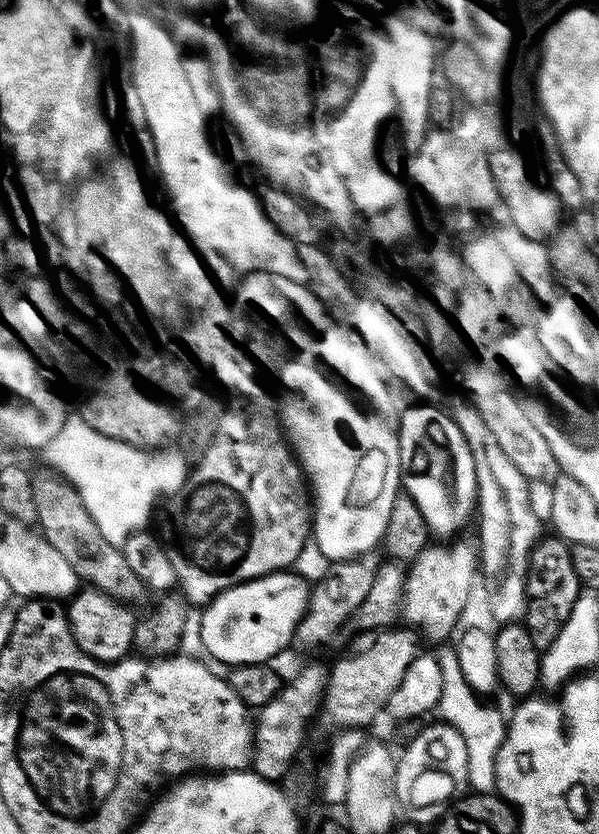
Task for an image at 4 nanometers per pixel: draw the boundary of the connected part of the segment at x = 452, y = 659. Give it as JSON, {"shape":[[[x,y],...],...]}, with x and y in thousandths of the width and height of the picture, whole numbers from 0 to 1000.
{"shape":[[[748,779],[733,785],[741,808],[741,823],[733,848],[743,862],[766,874],[780,890],[780,928],[783,944],[796,950],[821,950],[831,938],[831,905],[835,892],[846,878],[846,862],[825,847],[798,844],[791,829],[776,818],[760,781]]]}

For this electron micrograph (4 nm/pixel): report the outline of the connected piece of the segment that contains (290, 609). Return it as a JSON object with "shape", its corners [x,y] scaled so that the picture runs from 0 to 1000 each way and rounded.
{"shape":[[[462,683],[434,691],[429,695],[414,695],[366,710],[356,719],[339,725],[334,739],[334,767],[341,777],[374,799],[389,796],[437,796],[452,793],[481,771],[489,771],[494,752],[514,733],[518,713],[516,697],[487,683]]]}

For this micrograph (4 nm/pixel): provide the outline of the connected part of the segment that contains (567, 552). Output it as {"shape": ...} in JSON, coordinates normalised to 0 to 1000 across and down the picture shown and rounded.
{"shape":[[[928,640],[910,641],[895,649],[888,657],[888,668],[881,675],[885,687],[885,713],[881,729],[875,733],[871,745],[885,760],[891,775],[903,779],[915,778],[933,757],[952,741],[960,722],[965,721],[972,709],[972,699],[960,687],[958,674],[953,671],[953,656],[947,647]]]}

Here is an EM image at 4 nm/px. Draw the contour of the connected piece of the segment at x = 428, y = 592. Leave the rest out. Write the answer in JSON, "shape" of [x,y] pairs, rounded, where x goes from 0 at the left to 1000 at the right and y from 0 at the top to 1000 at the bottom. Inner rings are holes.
{"shape":[[[756,649],[756,655],[738,655],[735,650],[716,651],[705,659],[705,664],[694,671],[679,677],[674,693],[674,728],[671,739],[689,754],[708,757],[706,766],[741,769],[758,755],[768,739],[773,736],[791,700],[791,693],[798,691],[800,663],[793,651]]]}

